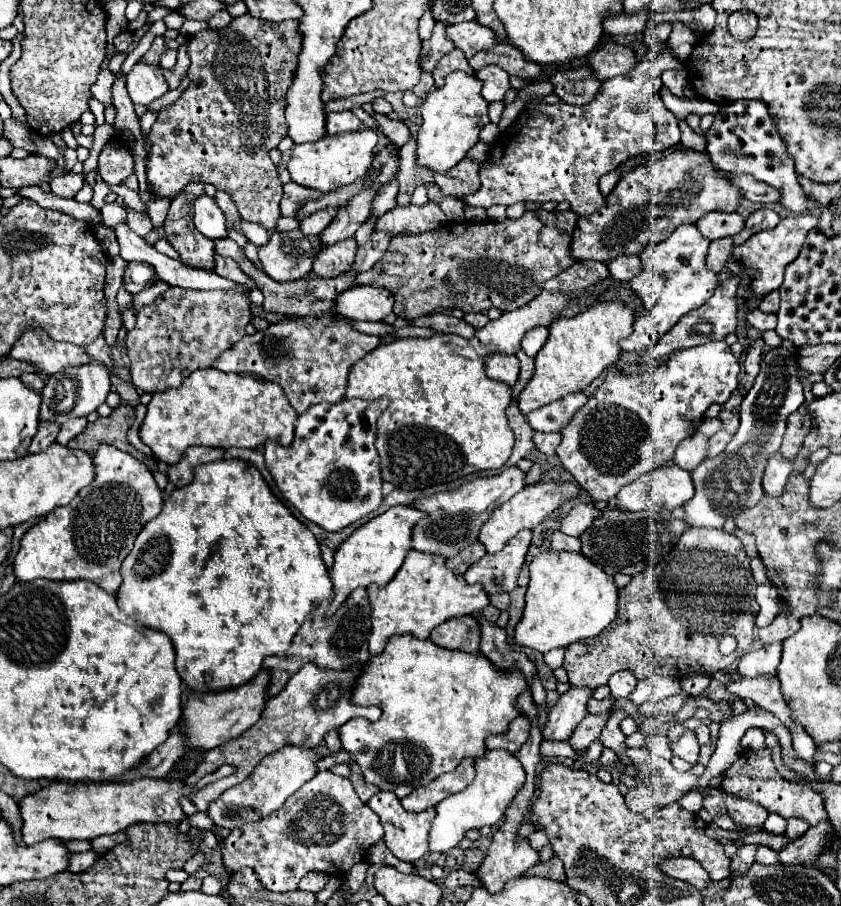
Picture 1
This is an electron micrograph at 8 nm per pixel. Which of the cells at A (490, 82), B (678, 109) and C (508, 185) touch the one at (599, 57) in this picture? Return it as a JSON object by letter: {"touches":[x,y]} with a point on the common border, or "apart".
{"A":"apart","B":"apart","C":{"touches":[622,75]}}

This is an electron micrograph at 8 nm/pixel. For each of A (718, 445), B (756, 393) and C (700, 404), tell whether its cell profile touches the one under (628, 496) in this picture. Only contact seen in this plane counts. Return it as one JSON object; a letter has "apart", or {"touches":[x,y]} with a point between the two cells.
{"A":"apart","B":{"touches":[694,489]},"C":{"touches":[636,479]}}

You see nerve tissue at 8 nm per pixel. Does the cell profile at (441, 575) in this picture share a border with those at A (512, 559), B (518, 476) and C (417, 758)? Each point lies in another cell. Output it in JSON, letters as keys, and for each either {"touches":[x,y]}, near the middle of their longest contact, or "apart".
{"A":{"touches":[475,583]},"B":{"touches":[429,553]},"C":{"touches":[399,635]}}

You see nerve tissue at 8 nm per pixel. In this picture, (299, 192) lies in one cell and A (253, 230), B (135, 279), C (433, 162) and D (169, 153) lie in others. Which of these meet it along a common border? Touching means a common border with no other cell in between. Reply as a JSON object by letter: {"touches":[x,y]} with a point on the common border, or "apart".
{"A":"apart","B":"apart","C":"apart","D":{"touches":[280,199]}}

